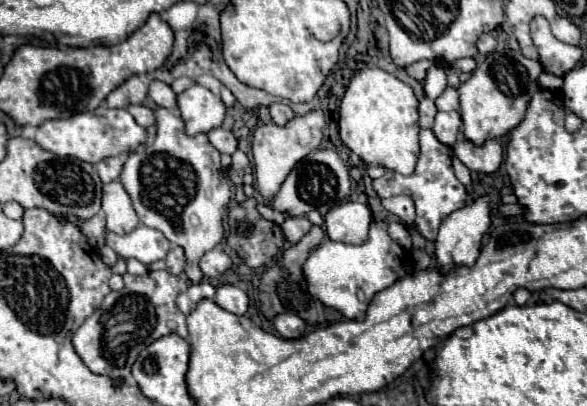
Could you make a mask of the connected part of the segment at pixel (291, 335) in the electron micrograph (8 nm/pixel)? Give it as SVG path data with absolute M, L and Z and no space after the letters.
M281 313L273 323L283 339L301 339L305 335L305 321L295 313Z

